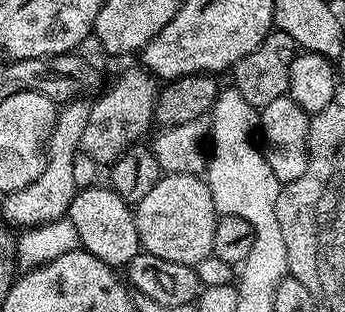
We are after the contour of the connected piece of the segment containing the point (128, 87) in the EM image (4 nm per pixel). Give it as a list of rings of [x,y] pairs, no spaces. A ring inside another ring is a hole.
[[[135,64],[131,70],[126,70],[114,86],[106,91],[103,89],[97,95],[98,99],[90,102],[88,112],[88,125],[84,128],[84,140],[80,147],[81,153],[92,156],[99,167],[109,168],[115,160],[132,145],[141,143],[146,133],[151,133],[150,126],[154,122],[154,109],[156,108],[159,93],[159,83],[153,74],[141,65]]]

